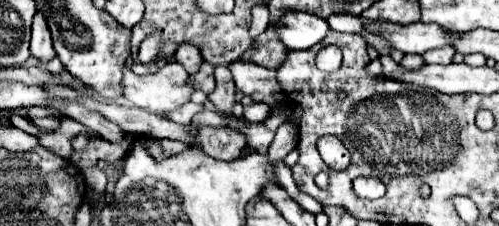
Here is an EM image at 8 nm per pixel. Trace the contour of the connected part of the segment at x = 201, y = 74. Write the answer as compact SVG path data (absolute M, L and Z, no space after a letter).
M203 63L195 75L189 75L189 85L193 85L193 89L201 89L203 93L211 93L215 89L213 67L209 63Z

